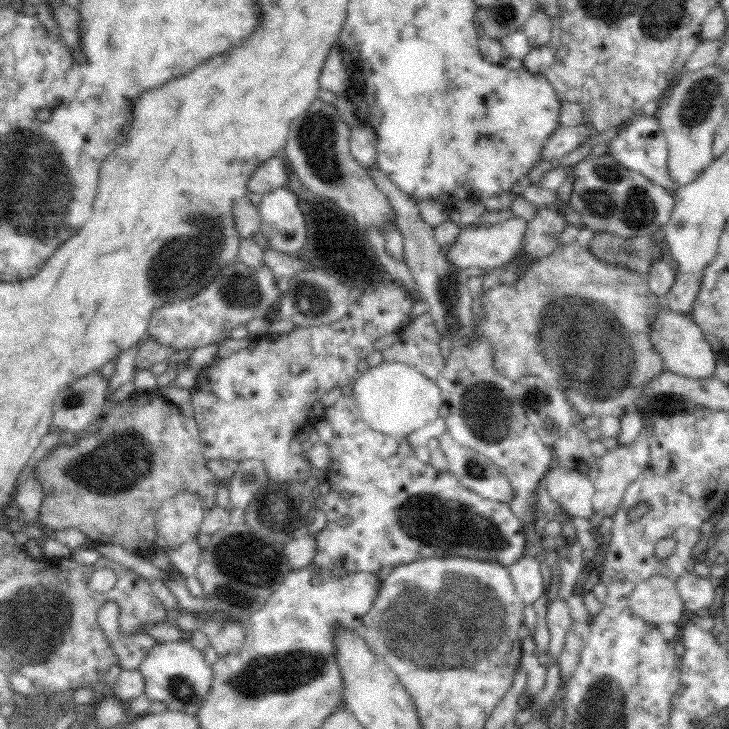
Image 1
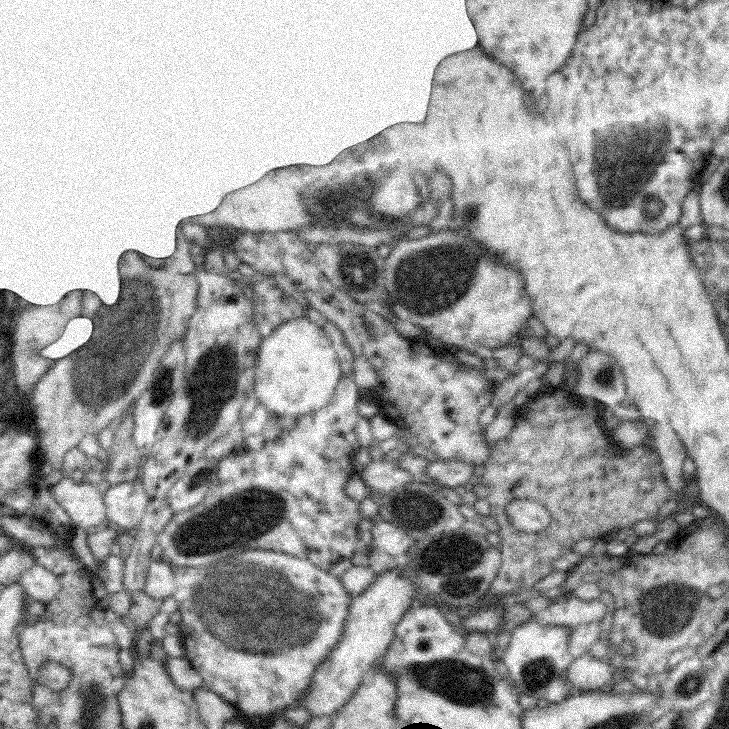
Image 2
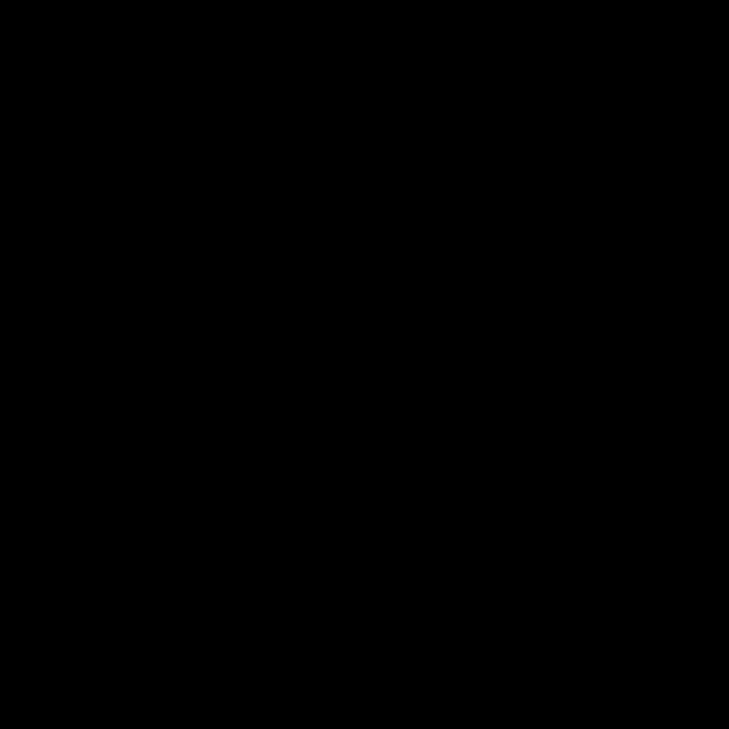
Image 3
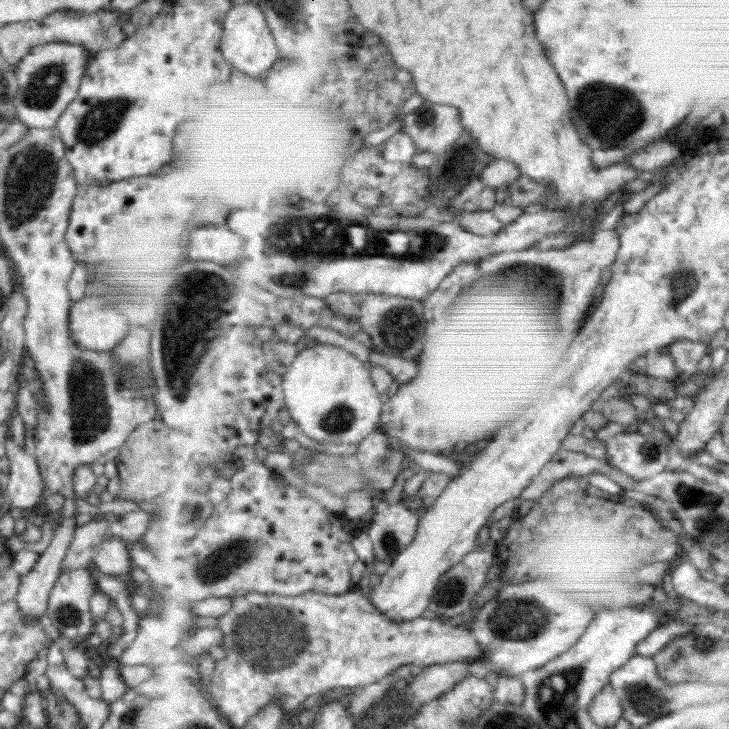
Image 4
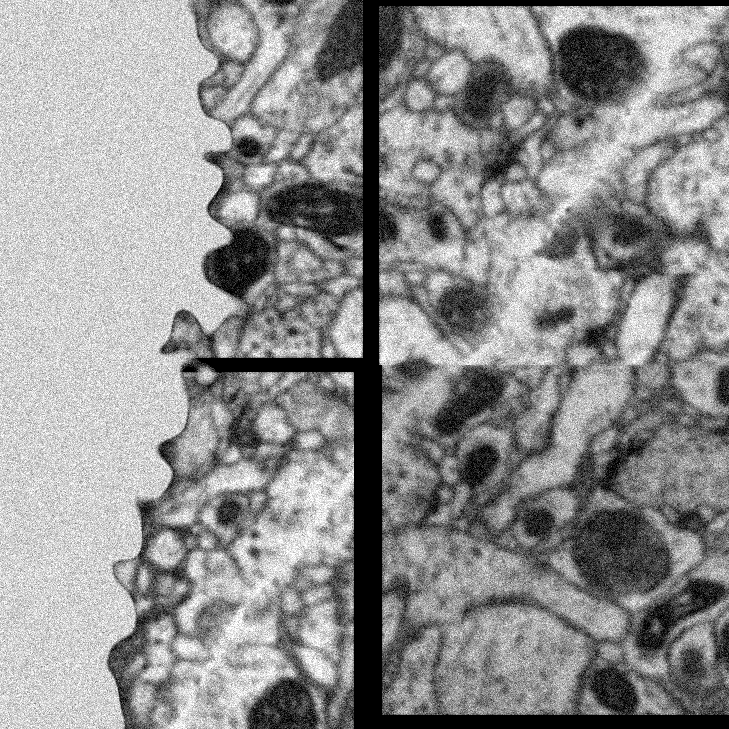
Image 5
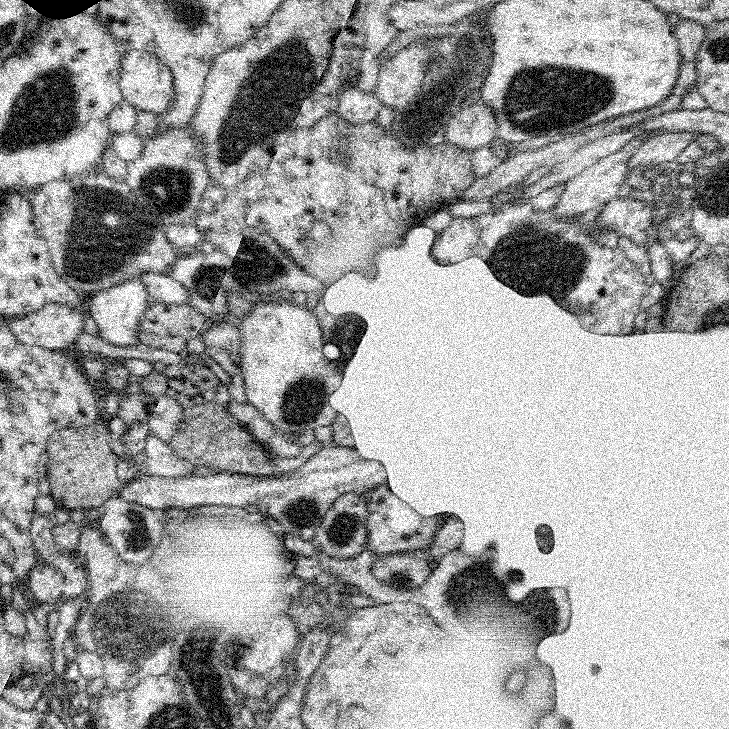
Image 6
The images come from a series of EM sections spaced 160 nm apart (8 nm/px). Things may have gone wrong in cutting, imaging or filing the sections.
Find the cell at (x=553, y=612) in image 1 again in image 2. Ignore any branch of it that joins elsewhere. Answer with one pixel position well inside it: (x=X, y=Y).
(x=218, y=376)

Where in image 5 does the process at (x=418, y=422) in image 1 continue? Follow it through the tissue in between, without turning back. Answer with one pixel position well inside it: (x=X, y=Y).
(x=403, y=356)

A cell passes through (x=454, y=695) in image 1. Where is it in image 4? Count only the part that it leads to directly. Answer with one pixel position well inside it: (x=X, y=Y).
(x=288, y=648)

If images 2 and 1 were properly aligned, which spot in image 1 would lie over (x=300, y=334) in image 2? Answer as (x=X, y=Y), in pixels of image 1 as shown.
(x=399, y=365)

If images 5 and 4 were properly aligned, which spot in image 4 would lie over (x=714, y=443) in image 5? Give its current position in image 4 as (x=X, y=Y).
(x=612, y=510)

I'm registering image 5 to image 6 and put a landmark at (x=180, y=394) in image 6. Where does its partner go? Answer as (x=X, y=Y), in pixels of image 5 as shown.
(x=268, y=353)

